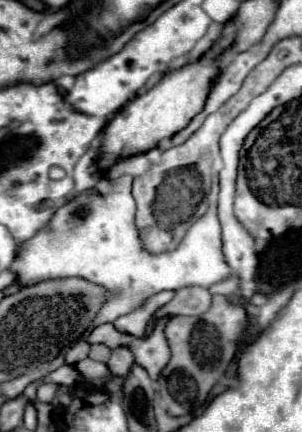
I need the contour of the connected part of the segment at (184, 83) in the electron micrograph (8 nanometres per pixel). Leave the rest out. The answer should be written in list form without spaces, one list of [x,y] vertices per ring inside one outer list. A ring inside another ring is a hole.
[[[203,54],[199,60],[167,72],[151,90],[147,90],[145,94],[131,100],[105,128],[99,166],[107,168],[117,158],[147,152],[147,150],[159,146],[161,140],[167,140],[175,132],[183,130],[189,124],[189,120],[203,110],[209,90],[217,80],[219,58],[221,58],[221,54],[215,54],[215,56]]]

